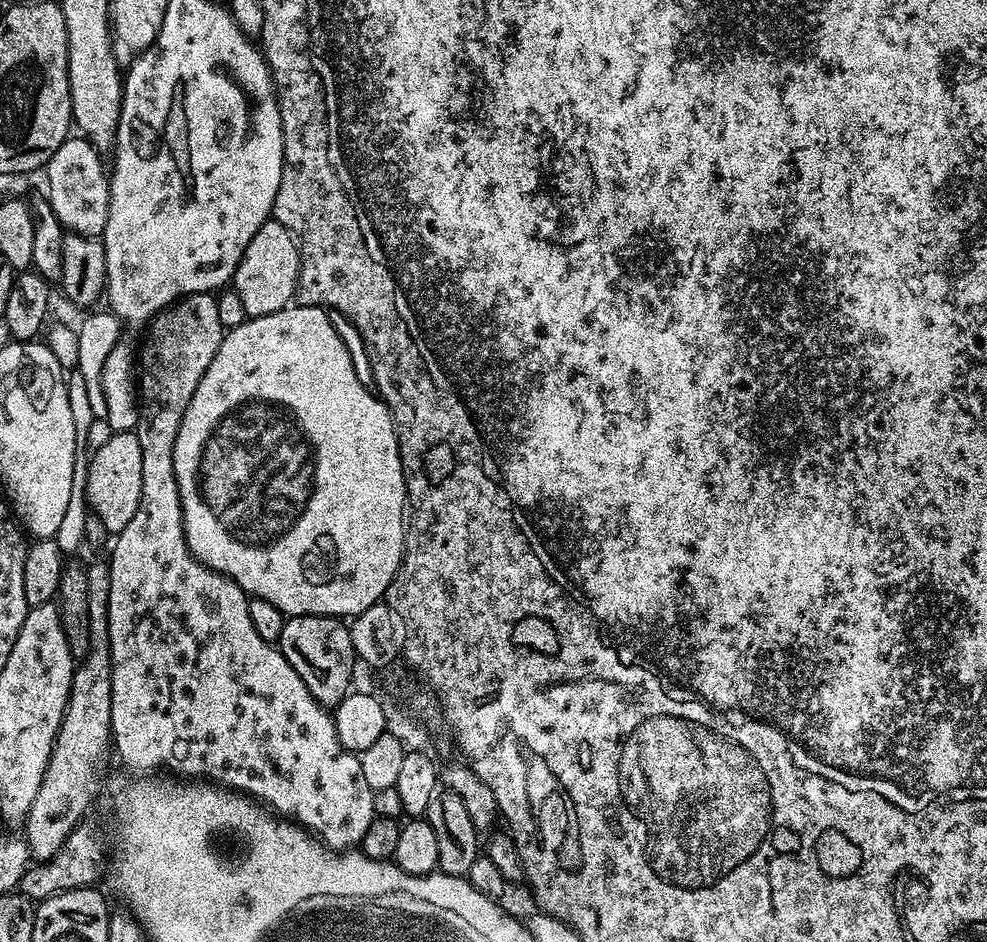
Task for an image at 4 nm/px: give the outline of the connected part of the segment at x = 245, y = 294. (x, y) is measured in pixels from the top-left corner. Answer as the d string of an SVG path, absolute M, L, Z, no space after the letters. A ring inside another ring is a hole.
M269 219L250 238L246 250L236 267L231 283L246 306L246 317L265 316L280 312L293 303L296 279L300 273L300 250L291 232L277 220Z

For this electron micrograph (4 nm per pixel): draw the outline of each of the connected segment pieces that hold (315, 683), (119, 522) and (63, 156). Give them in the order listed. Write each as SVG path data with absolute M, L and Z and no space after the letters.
M289 616L285 619L278 647L290 666L298 670L298 678L306 682L306 690L310 690L319 704L332 710L342 703L353 687L352 671L358 665L352 633L343 619L334 616Z
M135 431L113 432L106 446L91 453L88 473L82 476L84 499L91 515L101 520L109 534L119 534L126 530L126 522L134 518L138 502L142 498L142 446L138 446Z
M69 138L62 142L62 146L58 146L58 150L48 159L46 165L46 183L48 185L48 201L54 210L54 214L58 218L58 222L69 233L77 236L95 236L103 237L104 227L106 226L106 218L110 210L110 183L109 173L106 171L106 164L102 161L101 153L97 152L96 147L86 138Z

